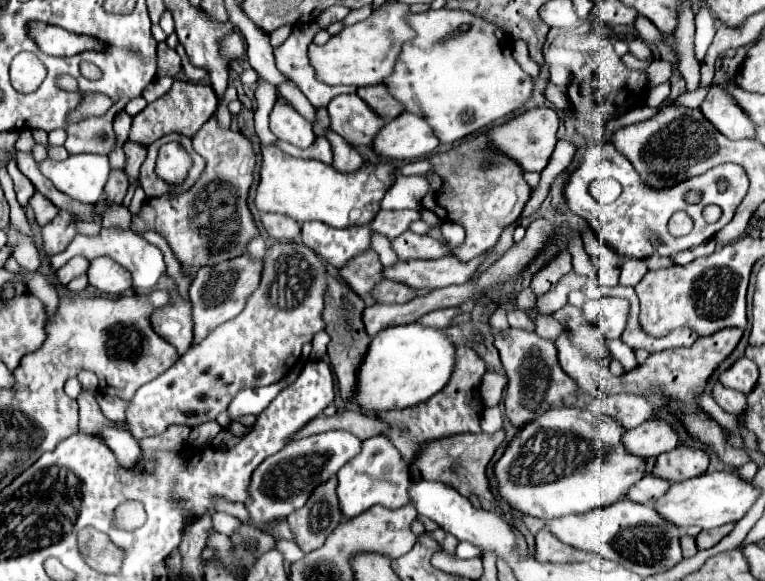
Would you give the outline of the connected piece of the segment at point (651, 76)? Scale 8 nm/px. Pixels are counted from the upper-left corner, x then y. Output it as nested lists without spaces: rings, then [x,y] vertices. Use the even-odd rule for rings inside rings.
[[[656,58],[656,60],[650,62],[650,66],[644,68],[644,72],[646,72],[646,86],[654,88],[654,86],[658,86],[658,84],[662,84],[662,82],[666,82],[670,78],[672,64],[666,62],[666,60]]]

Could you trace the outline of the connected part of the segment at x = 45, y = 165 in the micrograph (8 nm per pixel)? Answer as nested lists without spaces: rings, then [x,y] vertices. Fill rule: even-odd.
[[[74,154],[62,162],[46,158],[38,168],[60,192],[88,204],[100,200],[111,171],[108,156],[102,154]]]

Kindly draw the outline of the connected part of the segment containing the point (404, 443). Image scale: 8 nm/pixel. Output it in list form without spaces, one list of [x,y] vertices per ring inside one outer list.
[[[456,346],[458,356],[468,356],[468,358],[458,358],[454,366],[454,374],[448,380],[448,384],[430,400],[410,408],[410,410],[392,410],[392,412],[380,412],[382,420],[390,424],[390,440],[392,444],[402,452],[406,462],[410,464],[412,476],[418,476],[418,470],[412,466],[412,460],[416,458],[418,450],[426,440],[436,440],[444,438],[450,434],[462,434],[462,432],[480,432],[480,416],[482,416],[482,400],[478,394],[480,380],[486,372],[484,360],[468,346]]]

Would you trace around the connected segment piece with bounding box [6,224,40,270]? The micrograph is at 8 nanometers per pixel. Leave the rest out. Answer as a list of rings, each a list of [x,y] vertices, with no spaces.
[[[12,224],[6,228],[6,236],[8,236],[8,242],[6,246],[12,248],[12,258],[16,258],[24,268],[28,270],[36,270],[40,266],[40,254],[32,242],[30,236],[18,232],[12,228]]]

